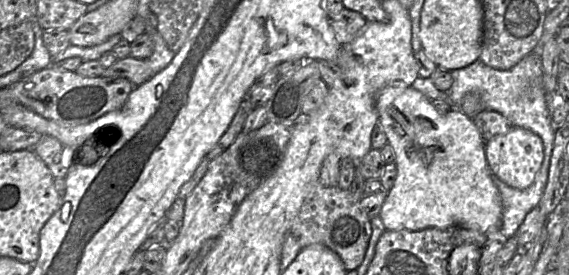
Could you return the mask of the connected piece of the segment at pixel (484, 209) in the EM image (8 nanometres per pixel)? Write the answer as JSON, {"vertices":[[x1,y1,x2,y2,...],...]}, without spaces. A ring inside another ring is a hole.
{"vertices":[[393,84,383,88,376,96,378,125,384,130,388,144,395,154,397,174,392,189,380,211,386,230,418,231,426,228,460,226,479,232,501,229,502,200,491,178,486,160,485,144,474,120,458,108,446,114,438,113,428,99,412,86]]}

